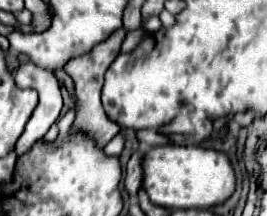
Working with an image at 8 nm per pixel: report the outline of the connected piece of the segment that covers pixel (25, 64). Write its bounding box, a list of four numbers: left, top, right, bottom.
[16,53,62,153]

